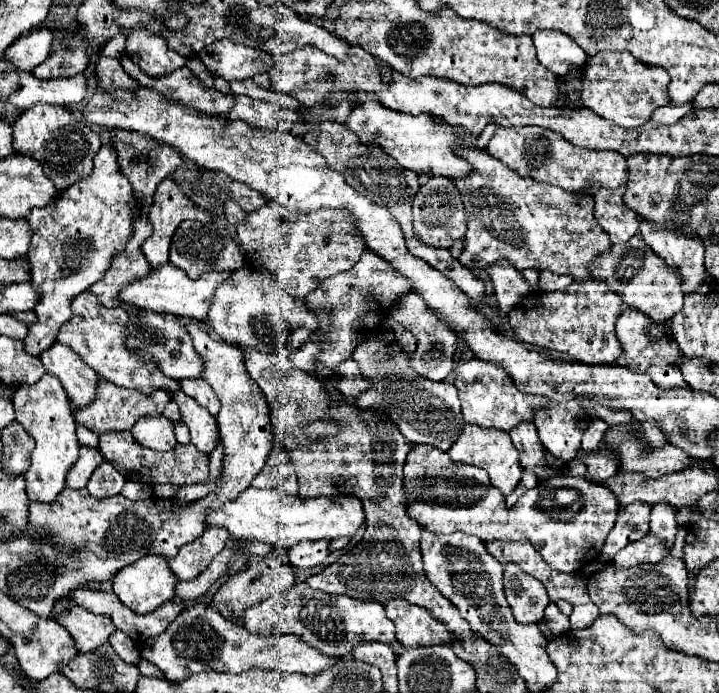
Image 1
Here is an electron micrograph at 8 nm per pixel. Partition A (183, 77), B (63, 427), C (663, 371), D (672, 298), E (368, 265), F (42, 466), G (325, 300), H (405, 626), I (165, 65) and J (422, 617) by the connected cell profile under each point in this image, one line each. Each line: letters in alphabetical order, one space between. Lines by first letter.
A
B F
C
D
E G
H J
I

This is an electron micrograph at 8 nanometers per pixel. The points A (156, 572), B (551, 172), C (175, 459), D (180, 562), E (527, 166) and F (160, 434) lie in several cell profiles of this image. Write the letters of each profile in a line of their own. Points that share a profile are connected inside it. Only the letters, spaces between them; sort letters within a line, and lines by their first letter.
A
B E
C
D
F

